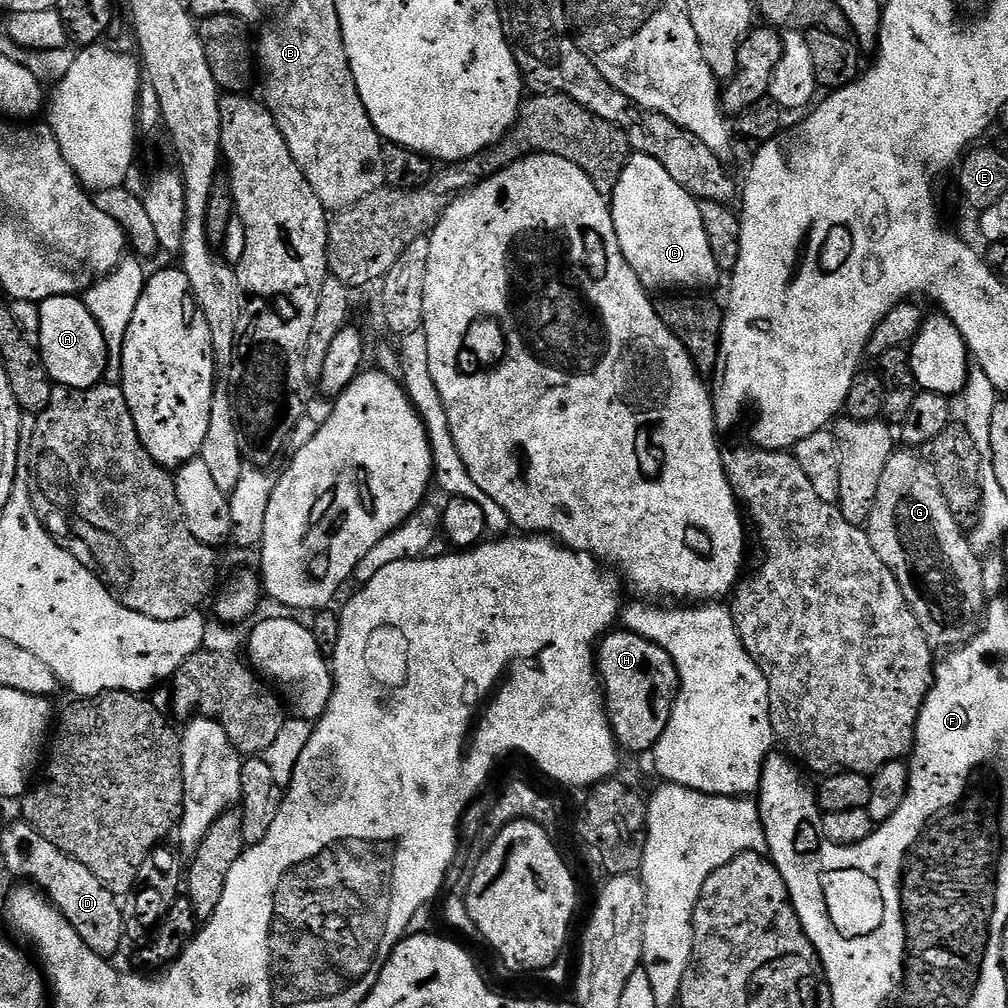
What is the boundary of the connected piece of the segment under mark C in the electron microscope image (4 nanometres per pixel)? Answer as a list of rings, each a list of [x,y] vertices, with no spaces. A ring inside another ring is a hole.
[[[632,154],[610,195],[614,230],[626,262],[649,290],[708,290],[722,276],[714,262],[698,201],[654,158]]]

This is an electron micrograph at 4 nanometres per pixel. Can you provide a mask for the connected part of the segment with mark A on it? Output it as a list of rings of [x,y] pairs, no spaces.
[[[79,295],[46,298],[39,301],[38,311],[42,318],[42,334],[38,345],[40,357],[53,385],[86,390],[101,383],[108,365],[106,338],[83,299]]]

